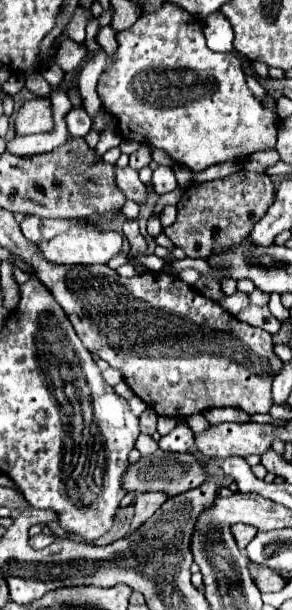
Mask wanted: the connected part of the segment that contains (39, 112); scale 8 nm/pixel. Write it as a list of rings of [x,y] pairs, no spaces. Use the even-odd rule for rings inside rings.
[[[32,98],[24,102],[16,116],[16,134],[40,134],[40,132],[52,132],[54,120],[52,120],[52,102],[50,98]]]

